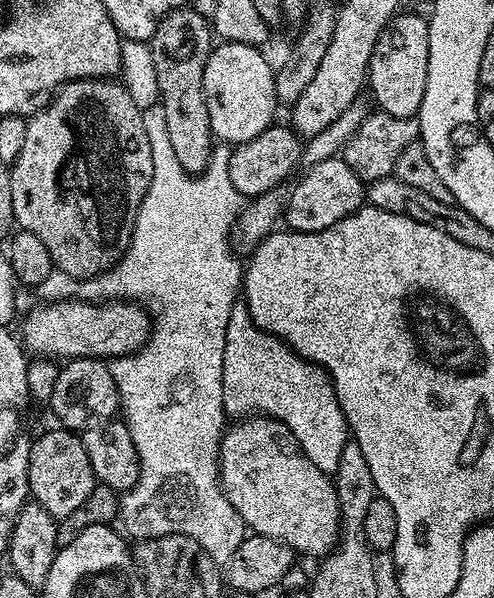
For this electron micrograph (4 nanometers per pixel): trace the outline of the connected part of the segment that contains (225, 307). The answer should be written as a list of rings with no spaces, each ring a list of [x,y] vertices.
[[[156,105],[145,109],[143,111],[143,125],[147,129],[147,141],[151,141],[151,161],[153,162],[151,185],[139,205],[133,236],[129,242],[129,247],[121,254],[121,260],[115,266],[107,268],[106,271],[100,271],[97,275],[92,275],[86,279],[76,279],[67,273],[54,269],[51,273],[47,273],[46,279],[39,281],[39,285],[35,289],[35,295],[38,295],[41,298],[38,300],[41,300],[44,304],[60,303],[62,299],[132,301],[140,303],[149,312],[151,330],[149,340],[145,342],[144,347],[133,355],[121,355],[108,364],[109,378],[113,379],[117,386],[116,393],[120,410],[123,412],[124,423],[130,429],[131,441],[135,441],[135,449],[139,453],[139,461],[141,462],[139,477],[133,483],[133,487],[120,496],[119,523],[124,534],[133,541],[154,539],[164,535],[189,535],[195,541],[199,541],[199,545],[203,545],[203,549],[218,565],[225,565],[231,560],[236,547],[247,536],[246,525],[235,513],[231,501],[227,501],[227,497],[222,493],[221,481],[217,474],[217,461],[221,456],[221,436],[227,430],[227,416],[223,405],[223,349],[227,349],[227,321],[231,321],[231,309],[239,302],[239,296],[243,291],[243,263],[242,260],[240,263],[233,256],[234,248],[231,246],[231,236],[237,226],[237,217],[241,214],[243,196],[239,193],[239,189],[235,189],[235,185],[231,185],[230,148],[228,146],[214,146],[205,170],[201,174],[189,174],[183,169],[183,165],[179,163],[178,158],[175,157],[170,138],[167,137],[167,124],[164,120],[163,107]]]

